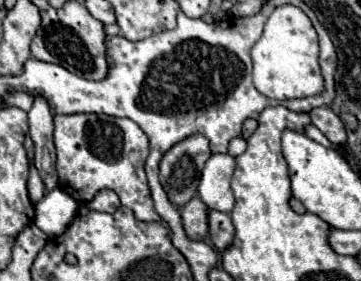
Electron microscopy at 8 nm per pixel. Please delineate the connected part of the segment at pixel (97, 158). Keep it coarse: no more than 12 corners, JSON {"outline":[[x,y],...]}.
{"outline":[[54,115],[62,191],[86,205],[112,189],[138,221],[162,221],[134,121]]}

